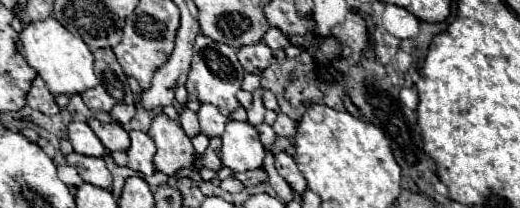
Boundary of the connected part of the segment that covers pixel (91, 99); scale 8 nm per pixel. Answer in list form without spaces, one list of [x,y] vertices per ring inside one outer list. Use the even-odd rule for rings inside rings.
[[[98,84],[96,88],[90,88],[90,90],[84,90],[82,94],[82,100],[86,102],[86,106],[92,110],[92,112],[110,112],[112,106],[118,102],[114,96],[110,96],[106,92],[106,88],[102,84]]]

